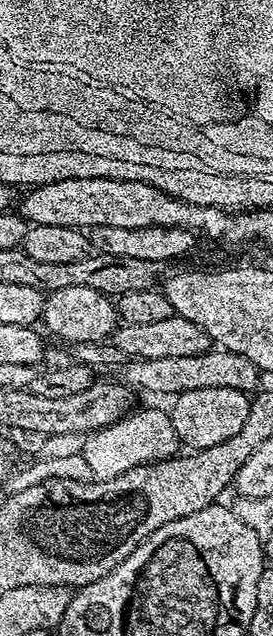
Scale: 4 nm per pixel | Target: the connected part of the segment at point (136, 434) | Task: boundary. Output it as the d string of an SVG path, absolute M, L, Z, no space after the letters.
M150 408L136 412L87 435L81 454L95 479L110 480L137 465L167 460L179 453L182 443L165 409Z

